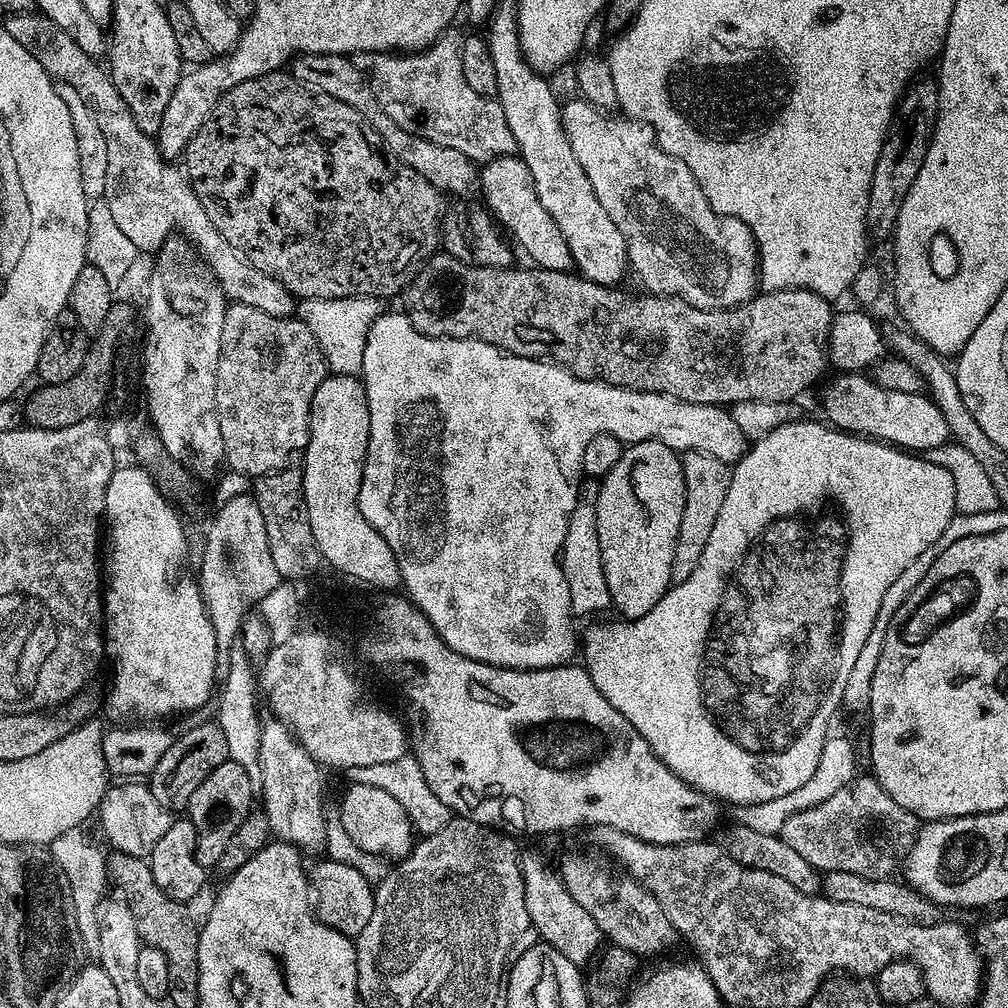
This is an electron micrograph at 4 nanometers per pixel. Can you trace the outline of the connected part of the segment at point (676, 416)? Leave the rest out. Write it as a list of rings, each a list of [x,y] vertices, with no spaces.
[[[381,311],[380,317],[370,326],[370,334],[366,338],[366,354],[362,358],[362,383],[366,390],[366,398],[370,406],[370,438],[368,439],[368,453],[364,459],[364,473],[362,474],[362,486],[358,490],[358,510],[362,510],[362,518],[366,518],[366,522],[370,522],[370,526],[374,526],[374,530],[378,530],[378,534],[382,534],[382,538],[386,538],[386,542],[390,546],[390,550],[394,550],[394,558],[398,562],[398,570],[402,581],[403,591],[408,591],[411,603],[424,613],[424,617],[436,627],[436,632],[444,641],[446,646],[450,646],[450,650],[454,650],[458,654],[462,654],[471,660],[477,660],[483,664],[490,666],[498,666],[499,668],[518,668],[521,670],[531,670],[533,668],[558,668],[569,663],[568,660],[572,655],[578,652],[578,628],[572,625],[572,615],[574,609],[570,602],[570,586],[566,586],[566,574],[560,569],[560,557],[566,538],[566,526],[570,522],[570,514],[574,510],[574,506],[579,504],[580,489],[582,481],[585,479],[586,473],[583,468],[583,455],[592,447],[592,439],[599,432],[605,432],[608,436],[613,436],[616,440],[621,440],[621,445],[627,446],[637,444],[638,442],[646,442],[647,440],[657,440],[666,446],[684,452],[705,452],[714,458],[718,458],[722,462],[726,462],[729,466],[735,465],[736,461],[741,460],[750,447],[750,440],[744,436],[739,428],[733,413],[727,407],[717,406],[714,404],[695,404],[694,402],[686,402],[679,400],[673,396],[666,394],[658,394],[657,392],[639,392],[638,390],[630,390],[629,388],[619,388],[613,384],[604,384],[601,380],[584,380],[580,376],[576,376],[570,370],[566,370],[560,364],[553,364],[544,358],[533,358],[531,356],[515,356],[513,352],[505,352],[503,348],[495,348],[493,344],[487,344],[481,340],[448,340],[444,336],[427,336],[422,334],[408,321],[407,315],[403,311],[388,312]]]

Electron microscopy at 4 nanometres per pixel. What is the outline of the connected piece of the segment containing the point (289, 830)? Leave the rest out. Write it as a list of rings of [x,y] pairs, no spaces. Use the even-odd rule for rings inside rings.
[[[272,718],[269,719],[269,724],[265,723],[260,729],[260,744],[258,747],[258,753],[260,753],[260,776],[258,772],[258,780],[264,783],[264,804],[262,804],[262,810],[268,815],[268,821],[272,827],[272,836],[275,837],[277,841],[293,844],[295,848],[303,850],[305,853],[316,852],[325,847],[326,841],[330,835],[330,829],[328,829],[328,824],[324,821],[324,780],[320,777],[320,772],[322,773],[321,765],[316,763],[314,758],[310,758],[310,754],[306,754],[304,748],[301,748],[300,744],[297,743],[295,737],[284,727],[278,720]]]

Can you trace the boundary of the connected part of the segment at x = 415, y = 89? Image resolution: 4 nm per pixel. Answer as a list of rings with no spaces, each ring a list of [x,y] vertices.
[[[449,30],[430,47],[411,54],[354,52],[351,53],[350,59],[354,66],[358,66],[358,70],[367,76],[368,85],[374,90],[378,106],[387,116],[394,118],[394,122],[398,122],[402,130],[435,144],[450,146],[450,150],[466,154],[473,162],[487,162],[496,159],[497,156],[513,155],[516,152],[516,142],[499,99],[477,94],[466,83],[466,78],[462,78],[461,37],[455,36],[454,33],[455,31]]]

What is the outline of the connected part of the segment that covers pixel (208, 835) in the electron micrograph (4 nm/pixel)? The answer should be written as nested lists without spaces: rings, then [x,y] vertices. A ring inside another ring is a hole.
[[[230,758],[222,762],[222,766],[218,766],[218,770],[214,770],[194,794],[190,794],[186,816],[196,831],[196,858],[203,868],[215,869],[218,858],[222,858],[222,850],[226,850],[226,842],[230,842],[230,834],[234,834],[248,813],[253,811],[252,780],[254,784],[253,773],[251,776],[236,758]]]

